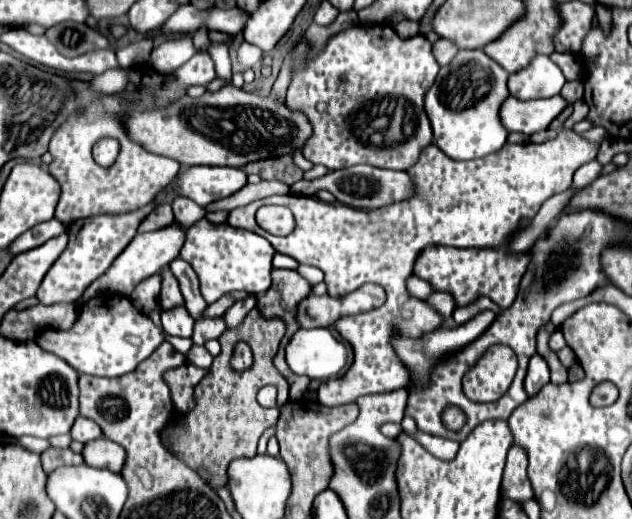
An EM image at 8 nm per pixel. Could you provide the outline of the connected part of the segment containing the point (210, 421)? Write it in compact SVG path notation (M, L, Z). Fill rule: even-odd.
M252 308L238 330L226 330L218 338L222 352L214 358L214 364L210 366L208 374L196 386L194 392L196 408L182 416L184 426L176 422L164 430L164 442L170 452L180 456L180 460L184 460L190 468L206 466L210 470L212 488L224 486L228 482L228 464L232 460L252 458L256 454L256 446L262 432L278 422L280 408L284 406L284 402L288 402L288 382L272 366L272 358L276 356L278 344L284 334L286 334L284 320L280 318L268 320L260 316L258 308ZM238 342L246 342L254 354L254 364L246 370L234 370L230 364L234 346ZM266 384L274 384L278 388L278 402L274 408L262 408L256 402L256 392Z

